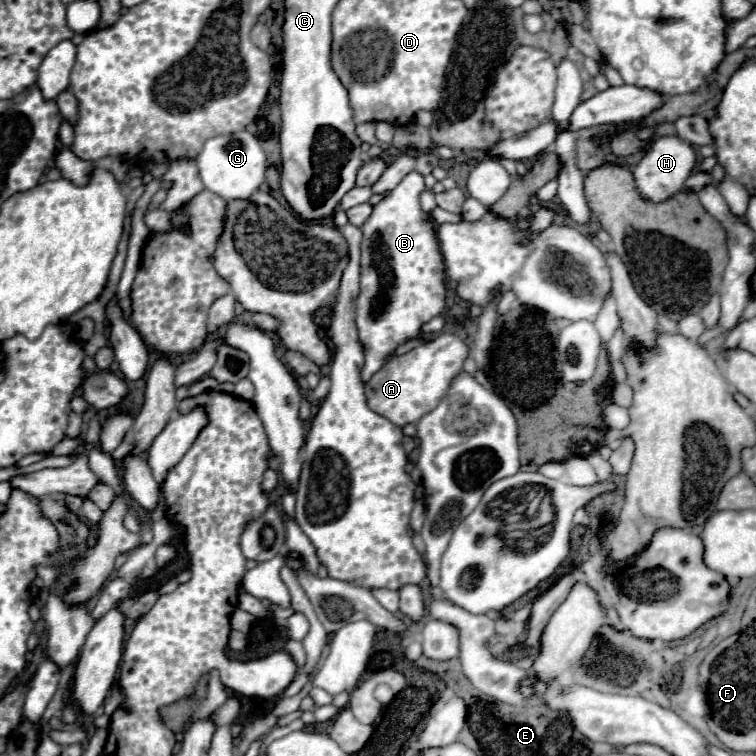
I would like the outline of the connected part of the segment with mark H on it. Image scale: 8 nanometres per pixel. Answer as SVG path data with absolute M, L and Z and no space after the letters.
M670 135L660 137L652 143L652 147L642 157L642 161L634 167L636 187L644 199L664 201L682 189L682 185L690 177L694 165L696 165L696 153L690 143L682 141L680 137L670 137Z

